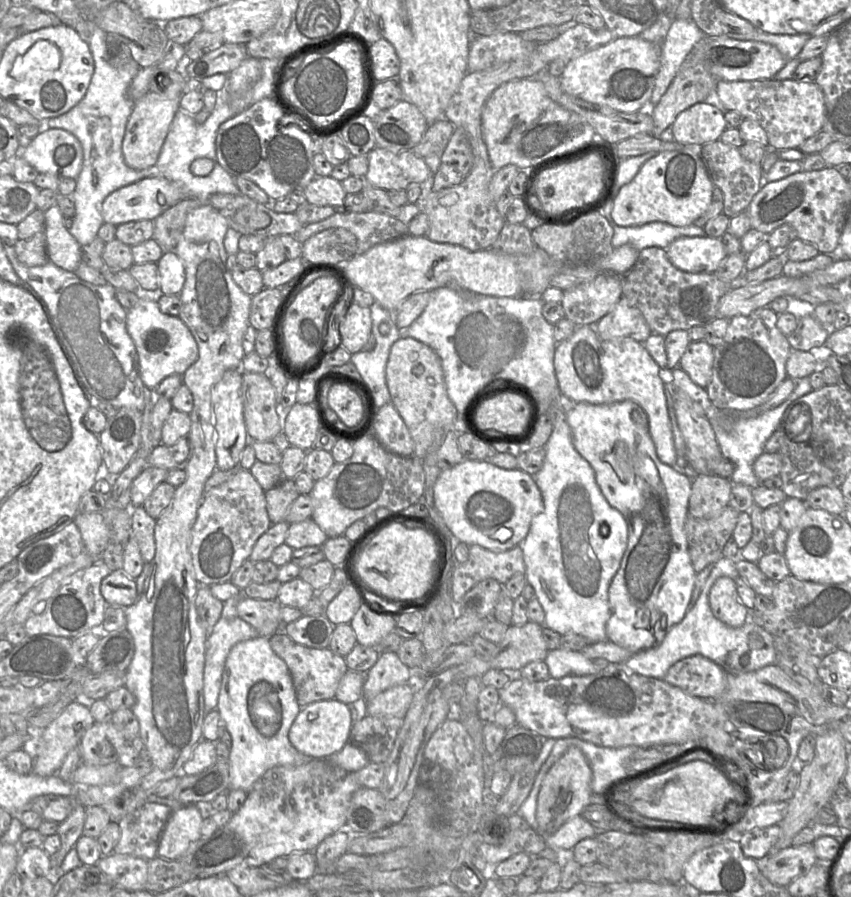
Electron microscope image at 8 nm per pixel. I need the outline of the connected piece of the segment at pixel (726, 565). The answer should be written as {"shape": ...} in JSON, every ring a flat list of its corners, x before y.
{"shape":[[738,556,721,557,715,562,698,601,687,611,683,620,672,627,660,645,633,654,625,663,614,663,613,666,624,666,643,676,663,679,672,665,696,654,710,659,723,667,727,673,732,674,756,671,775,664,774,638,769,632,752,621,747,621,741,627,730,627,717,619,710,608,709,594,715,581,719,577,729,577,735,580,740,576,736,568,738,559]]}

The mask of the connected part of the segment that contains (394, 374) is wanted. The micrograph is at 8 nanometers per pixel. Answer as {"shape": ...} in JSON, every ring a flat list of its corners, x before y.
{"shape":[[400,337,390,349,386,384,391,402,414,441,413,456,422,460,435,431,453,430,457,417,457,410,447,395,441,360,426,344,411,337]]}

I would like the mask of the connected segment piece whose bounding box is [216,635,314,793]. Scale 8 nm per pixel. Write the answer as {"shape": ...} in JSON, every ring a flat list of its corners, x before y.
{"shape":[[269,637,255,638,235,644,226,659,222,684,217,703,217,711,230,733,230,783,229,790,244,790,247,793,253,784,269,769,276,766,300,766,314,759,299,752,289,741,289,730,301,710,293,679,285,661,271,648]]}

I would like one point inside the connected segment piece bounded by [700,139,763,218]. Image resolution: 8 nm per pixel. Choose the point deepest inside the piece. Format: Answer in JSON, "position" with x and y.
{"position":[740,180]}

